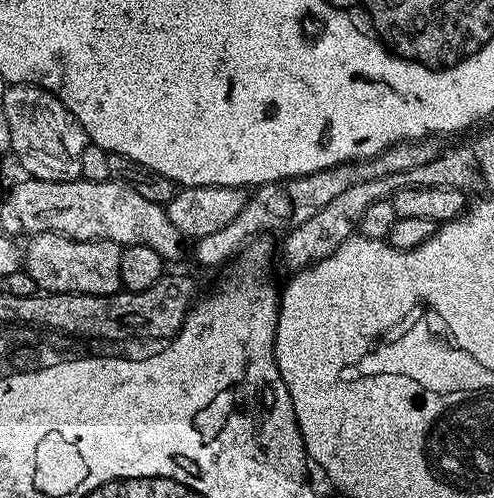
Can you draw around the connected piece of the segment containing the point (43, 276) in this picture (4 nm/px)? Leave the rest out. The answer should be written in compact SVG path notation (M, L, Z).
M54 231L29 236L24 247L24 270L36 281L39 292L110 295L123 290L120 281L122 248L107 239L69 239Z

